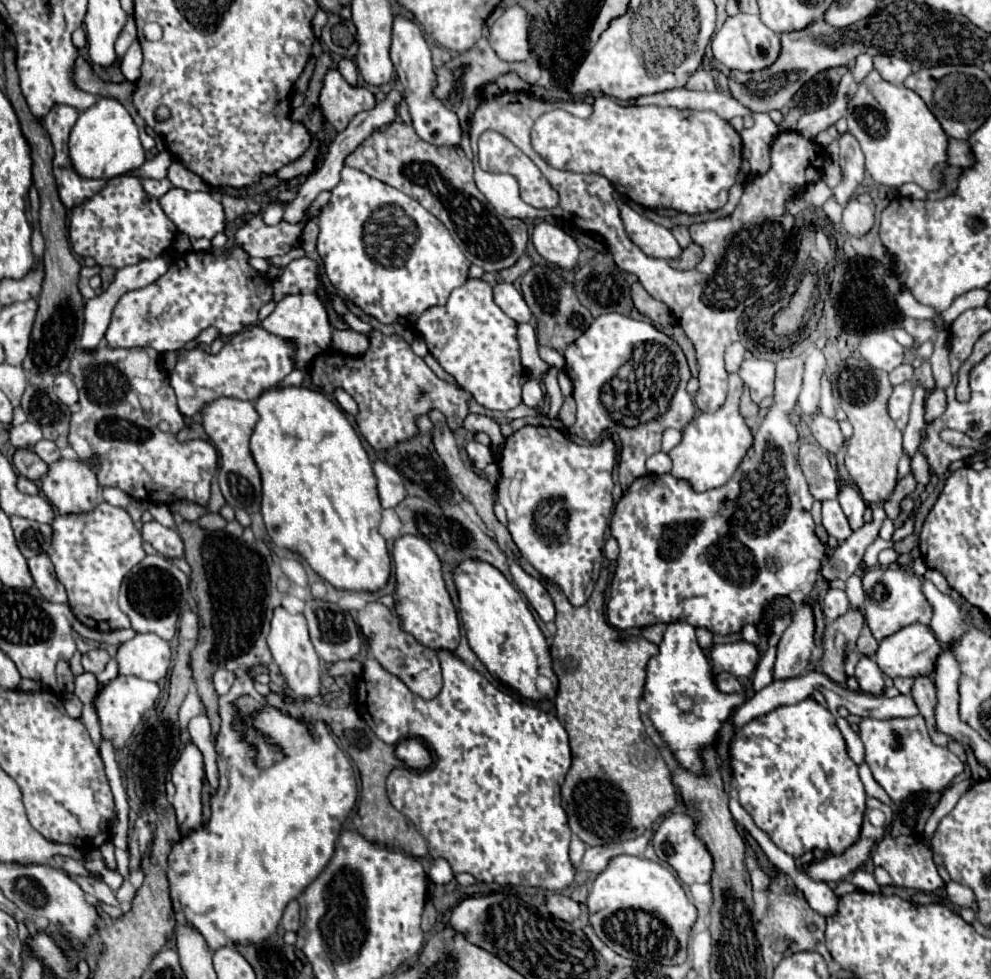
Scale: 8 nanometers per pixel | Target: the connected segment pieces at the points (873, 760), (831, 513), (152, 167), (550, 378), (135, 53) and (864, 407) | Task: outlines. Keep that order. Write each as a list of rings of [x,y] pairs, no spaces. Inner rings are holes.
[[[921,715],[909,719],[863,719],[861,741],[865,745],[865,763],[871,767],[875,781],[887,791],[893,801],[903,801],[919,791],[943,791],[965,769],[965,763],[947,747],[937,747],[929,741],[925,719]],[[921,739],[921,749],[917,741]]]
[[[837,499],[823,501],[823,527],[827,529],[829,535],[837,537],[839,541],[847,539],[853,533]]]
[[[163,151],[163,153],[159,153],[155,159],[147,161],[141,169],[131,171],[131,175],[137,175],[137,177],[141,177],[141,179],[145,179],[145,177],[163,179],[163,177],[167,175],[167,169],[169,169],[171,161],[173,161],[173,155],[171,155],[169,151]]]
[[[549,369],[545,379],[545,391],[549,395],[549,401],[551,401],[551,409],[549,409],[549,419],[555,419],[559,409],[561,409],[561,403],[563,403],[563,395],[561,395],[561,389],[557,385],[557,369]]]
[[[135,41],[135,43],[127,49],[125,57],[121,59],[121,71],[123,71],[123,75],[125,75],[127,81],[135,83],[135,81],[141,77],[141,63],[143,63],[141,45]]]
[[[855,357],[845,359],[843,365],[837,367],[833,385],[837,389],[839,407],[847,413],[847,419],[853,425],[853,437],[847,441],[845,453],[847,473],[867,503],[885,503],[897,483],[897,463],[903,455],[901,431],[887,415],[887,399],[893,385],[885,371],[877,371],[867,361]]]

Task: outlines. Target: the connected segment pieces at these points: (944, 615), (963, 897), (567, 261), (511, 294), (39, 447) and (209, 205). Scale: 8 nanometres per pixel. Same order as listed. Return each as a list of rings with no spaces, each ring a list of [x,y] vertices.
[[[923,581],[923,593],[933,605],[931,629],[949,647],[951,639],[961,637],[967,629],[967,623],[961,617],[959,605],[949,595],[943,595],[931,581]]]
[[[951,881],[951,883],[945,885],[945,891],[947,891],[947,897],[949,897],[955,905],[975,909],[975,897],[973,897],[971,889],[967,889],[967,887],[963,887],[963,885]]]
[[[541,221],[539,225],[535,225],[531,241],[533,241],[537,253],[551,265],[557,265],[565,271],[571,271],[577,265],[579,247],[577,247],[575,239],[571,235],[567,235],[561,227]]]
[[[499,283],[497,285],[497,305],[517,323],[531,321],[531,311],[527,303],[523,301],[523,295],[515,289],[511,283]]]
[[[41,439],[41,441],[33,447],[33,451],[35,451],[45,463],[55,463],[57,459],[61,459],[61,453],[59,453],[57,445],[55,445],[53,441],[47,441],[47,439]]]
[[[173,187],[163,197],[159,197],[159,205],[175,223],[175,227],[191,239],[213,239],[215,233],[225,229],[223,205],[207,191],[191,193]]]

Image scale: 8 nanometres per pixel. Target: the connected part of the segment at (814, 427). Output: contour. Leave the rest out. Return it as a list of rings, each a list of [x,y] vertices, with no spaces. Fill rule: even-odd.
[[[817,413],[809,425],[811,435],[815,437],[815,441],[829,453],[837,453],[843,445],[843,435],[839,431],[837,421],[823,417],[821,413]]]

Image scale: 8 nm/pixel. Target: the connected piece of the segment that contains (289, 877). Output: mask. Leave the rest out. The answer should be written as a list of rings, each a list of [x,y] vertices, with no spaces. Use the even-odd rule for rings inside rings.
[[[237,667],[233,673],[235,683],[231,691],[219,697],[221,731],[217,733],[215,743],[219,789],[211,797],[211,817],[197,831],[185,835],[173,845],[167,865],[171,897],[179,903],[185,923],[203,935],[211,951],[233,943],[265,943],[265,939],[275,935],[287,903],[297,899],[331,859],[341,825],[357,801],[353,767],[333,741],[325,723],[317,721],[317,737],[313,737],[299,721],[265,705],[265,697],[255,691],[253,677],[245,669]],[[245,695],[259,699],[263,705],[262,710],[253,716],[254,728],[261,731],[270,744],[278,745],[285,753],[283,761],[273,763],[267,769],[257,767],[255,747],[245,741],[243,731],[235,729],[235,701]]]

